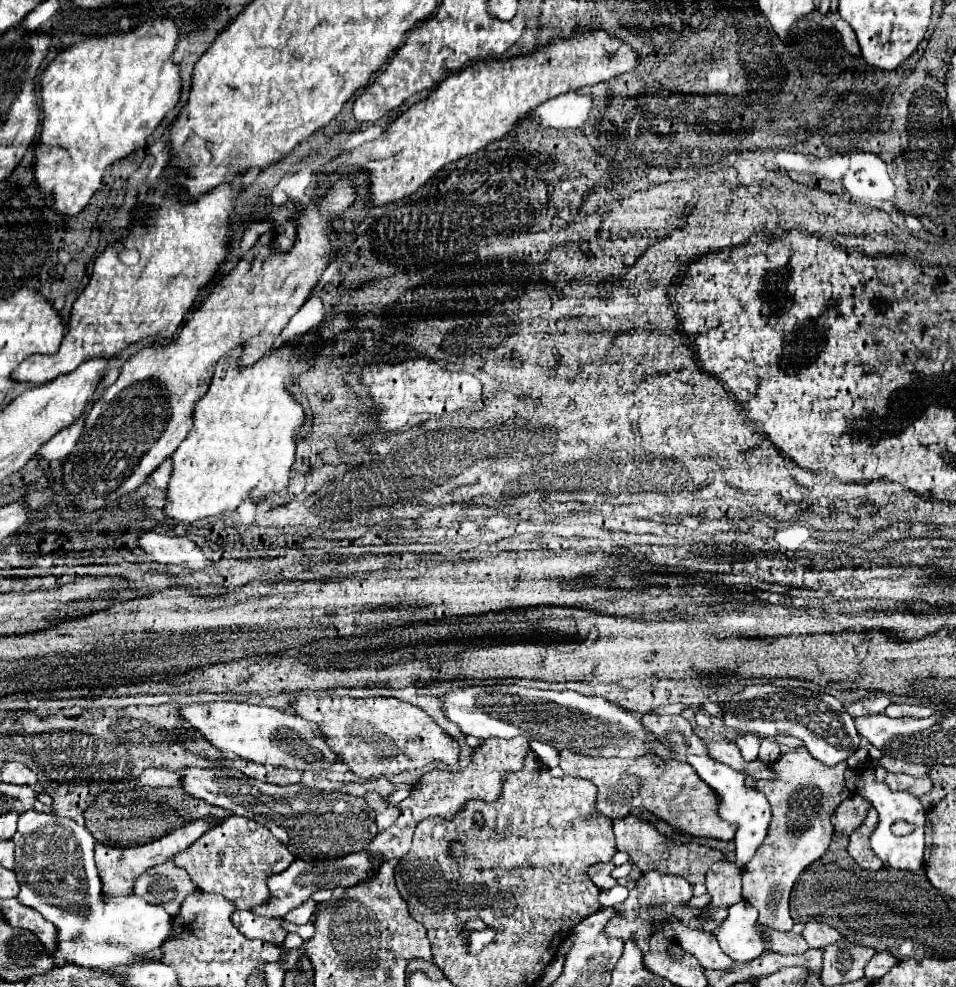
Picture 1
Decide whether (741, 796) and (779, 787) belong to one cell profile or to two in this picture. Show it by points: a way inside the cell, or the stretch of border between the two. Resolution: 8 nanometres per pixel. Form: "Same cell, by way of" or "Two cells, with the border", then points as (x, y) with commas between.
Two cells, with the border (741, 869), (754, 857), (756, 850), (766, 839), (772, 817), (770, 803), (766, 800), (764, 794), (758, 792), (754, 786)

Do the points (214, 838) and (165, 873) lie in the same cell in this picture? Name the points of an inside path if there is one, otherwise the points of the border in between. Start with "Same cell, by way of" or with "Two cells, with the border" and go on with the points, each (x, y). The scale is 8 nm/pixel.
Two cells, with the border (173, 860), (176, 866), (182, 867), (188, 872), (197, 889)

